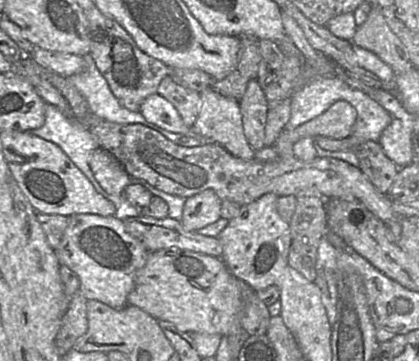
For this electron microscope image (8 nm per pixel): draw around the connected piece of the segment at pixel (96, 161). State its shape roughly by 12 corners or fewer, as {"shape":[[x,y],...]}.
{"shape":[[105,149],[91,153],[89,167],[111,195],[130,184],[122,164]]}

